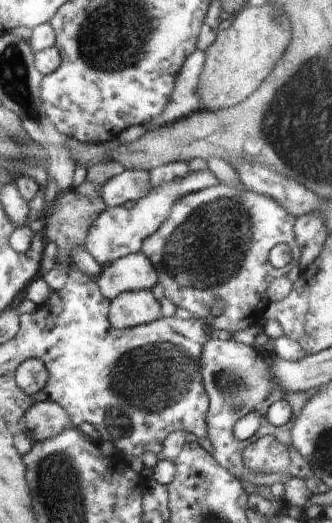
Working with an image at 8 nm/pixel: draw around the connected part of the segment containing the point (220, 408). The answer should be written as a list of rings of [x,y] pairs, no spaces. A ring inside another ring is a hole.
[[[209,339],[206,341],[204,348],[201,352],[200,364],[202,371],[202,382],[205,391],[208,395],[209,407],[206,413],[207,422],[207,435],[206,437],[213,445],[213,454],[215,461],[225,468],[229,473],[232,473],[237,479],[247,481],[251,485],[261,487],[263,485],[269,486],[274,483],[285,484],[291,478],[307,479],[307,477],[314,476],[312,465],[309,461],[301,455],[291,455],[292,462],[289,472],[285,471],[281,474],[258,474],[251,471],[242,462],[242,451],[253,441],[263,437],[263,435],[275,435],[279,441],[283,441],[285,445],[289,445],[291,449],[291,424],[287,429],[279,429],[265,423],[263,419],[267,419],[267,409],[281,399],[288,400],[294,416],[298,416],[300,411],[305,407],[309,398],[316,391],[310,389],[308,392],[294,392],[293,390],[287,391],[274,380],[274,373],[272,365],[270,364],[271,355],[259,351],[254,344],[244,344],[235,340],[221,340]],[[247,413],[259,413],[261,417],[261,425],[259,429],[247,440],[238,440],[233,434],[233,426],[241,417],[245,417]]]

